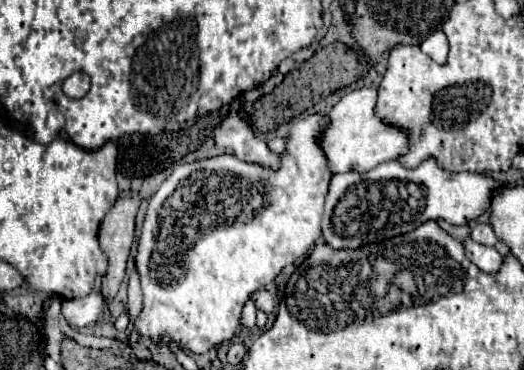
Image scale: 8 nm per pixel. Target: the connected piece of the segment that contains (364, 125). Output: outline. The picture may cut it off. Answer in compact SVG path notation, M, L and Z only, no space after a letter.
M363 87L349 91L331 111L329 111L329 125L323 133L323 151L327 153L329 167L333 173L347 173L347 171L371 171L383 161L399 159L409 151L409 131L389 125L375 115L377 103L377 89Z

